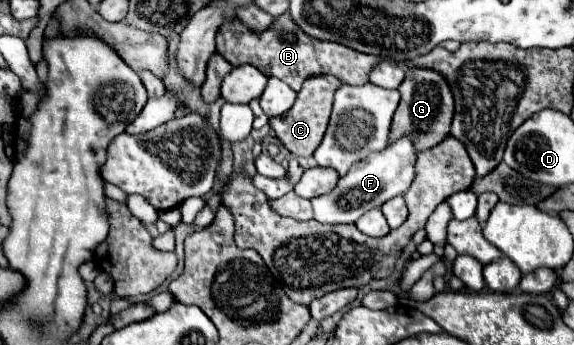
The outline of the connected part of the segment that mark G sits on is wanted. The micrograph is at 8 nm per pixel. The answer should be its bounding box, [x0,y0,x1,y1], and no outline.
[390,69,454,151]

